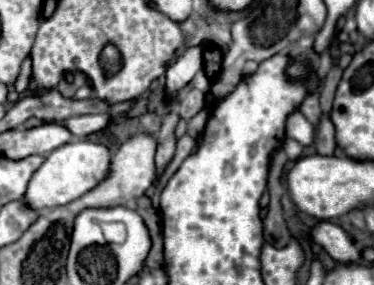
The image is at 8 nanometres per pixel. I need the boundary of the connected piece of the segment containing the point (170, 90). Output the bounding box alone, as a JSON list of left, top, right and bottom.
[166,46,204,98]

